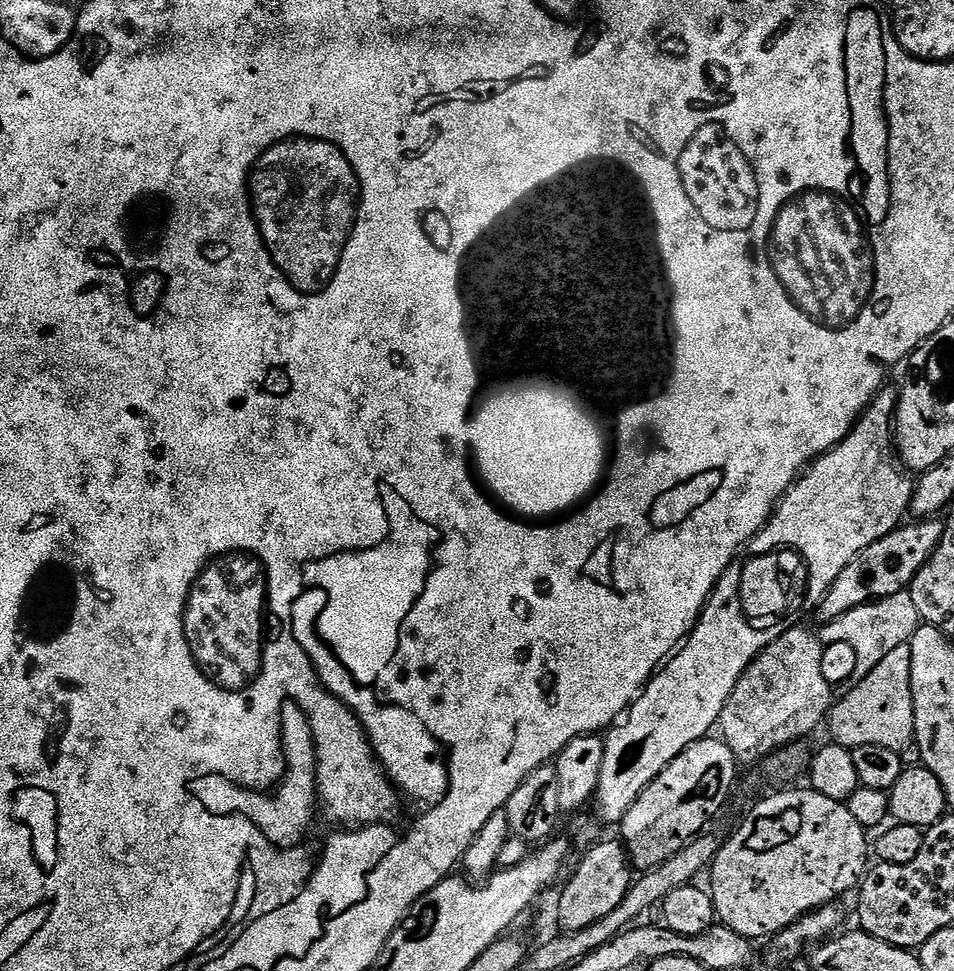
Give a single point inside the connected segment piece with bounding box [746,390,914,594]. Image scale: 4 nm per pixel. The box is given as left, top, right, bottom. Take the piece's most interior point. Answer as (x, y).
(854, 495)

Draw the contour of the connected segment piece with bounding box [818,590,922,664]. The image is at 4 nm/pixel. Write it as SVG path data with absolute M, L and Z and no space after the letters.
M905 590L888 599L856 607L846 614L842 614L837 620L827 621L821 627L824 629L819 629L818 635L825 644L850 642L850 646L854 646L854 650L858 650L858 658L861 662L877 664L882 662L882 658L886 658L886 654L890 654L890 650L895 650L898 646L909 643L921 623L913 596Z

